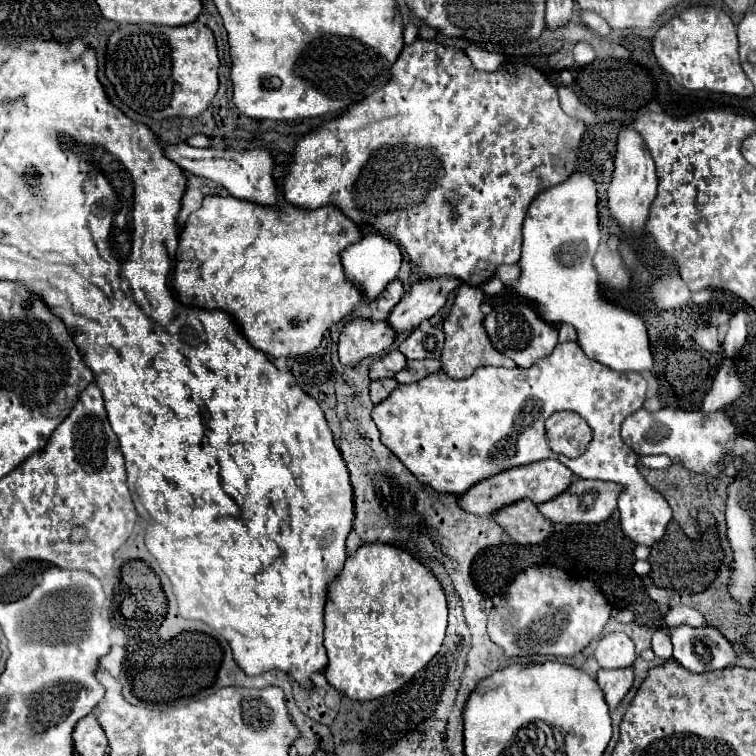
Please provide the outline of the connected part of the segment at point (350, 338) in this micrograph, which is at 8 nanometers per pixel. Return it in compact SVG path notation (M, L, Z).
M354 318L350 320L338 344L338 354L342 364L358 364L368 356L382 354L394 342L394 330L388 322L370 320L370 318Z

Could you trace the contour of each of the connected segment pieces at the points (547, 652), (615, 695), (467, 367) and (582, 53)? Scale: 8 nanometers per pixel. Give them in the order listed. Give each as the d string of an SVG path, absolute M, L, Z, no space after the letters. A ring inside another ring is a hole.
M532 566L516 574L488 616L488 636L506 656L574 656L602 634L610 606L588 578L572 578L558 566Z
M616 668L616 670L598 670L596 682L600 684L604 696L606 696L606 704L610 710L614 710L620 700L624 698L624 694L630 690L634 680L632 668Z
M462 284L460 290L454 292L454 306L444 322L444 336L446 336L446 342L444 342L444 348L442 348L442 370L450 376L450 378L468 378L472 376L472 372L478 368L478 366L504 366L504 368L514 368L514 360L506 358L504 354L500 354L486 330L484 330L484 314L480 312L480 302L482 302L484 294L478 286L470 286L470 284Z
M578 42L578 44L574 46L574 60L576 60L576 64L580 64L580 66L590 64L590 62L594 60L594 50L592 50L592 46L590 46L588 42Z

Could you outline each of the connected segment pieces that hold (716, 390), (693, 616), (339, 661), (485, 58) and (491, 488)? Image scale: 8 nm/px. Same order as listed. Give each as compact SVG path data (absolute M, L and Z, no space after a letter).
M724 360L722 368L718 370L718 374L714 378L714 386L706 394L700 410L702 410L704 415L712 414L712 412L732 404L742 392L744 392L744 384L738 378L732 360Z
M678 606L668 610L666 614L666 624L668 626L676 626L676 624L690 624L690 626L702 626L704 618L698 610L688 608L688 606Z
M382 542L362 544L346 558L340 574L328 584L326 598L324 648L328 650L328 668L324 674L336 690L350 698L372 700L374 696L384 696L402 688L438 654L442 646L448 620L444 588L428 566L398 546Z
M466 46L464 50L472 64L478 68L478 70L488 70L488 72L494 72L498 70L498 66L504 62L504 56L496 54L496 52L488 52L488 50L482 50L482 48L476 48L476 46Z
M540 460L540 462L532 462L526 466L516 466L516 468L508 468L500 474L494 474L486 480L476 482L472 488L468 488L460 498L458 504L460 508L464 508L470 514L482 516L482 518L492 518L498 510L502 510L508 504L514 504L518 500L532 500L534 504L542 504L548 502L552 498L556 498L560 492L564 492L572 482L572 472L560 464L558 460Z

